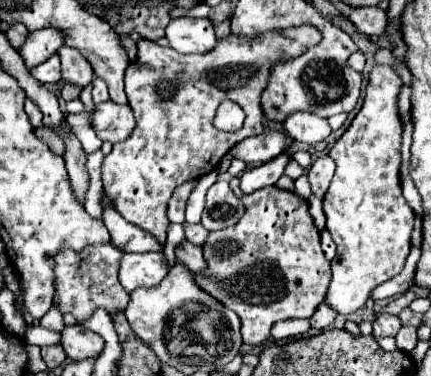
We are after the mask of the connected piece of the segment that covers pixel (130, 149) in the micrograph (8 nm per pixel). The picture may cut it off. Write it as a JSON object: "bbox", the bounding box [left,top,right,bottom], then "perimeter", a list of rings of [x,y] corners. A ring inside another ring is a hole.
{"bbox":[103,25,321,245],"perimeter":[[[311,25],[269,31],[251,41],[229,33],[219,39],[215,51],[203,55],[183,55],[147,39],[137,41],[139,59],[127,67],[127,97],[137,125],[131,137],[113,145],[113,151],[103,161],[103,189],[113,209],[165,245],[167,201],[173,189],[213,171],[235,143],[263,133],[259,99],[263,87],[267,87],[271,67],[301,55],[301,51],[317,45],[319,39],[321,31]],[[223,99],[235,101],[245,111],[243,127],[229,135],[217,131],[211,123]]]}

